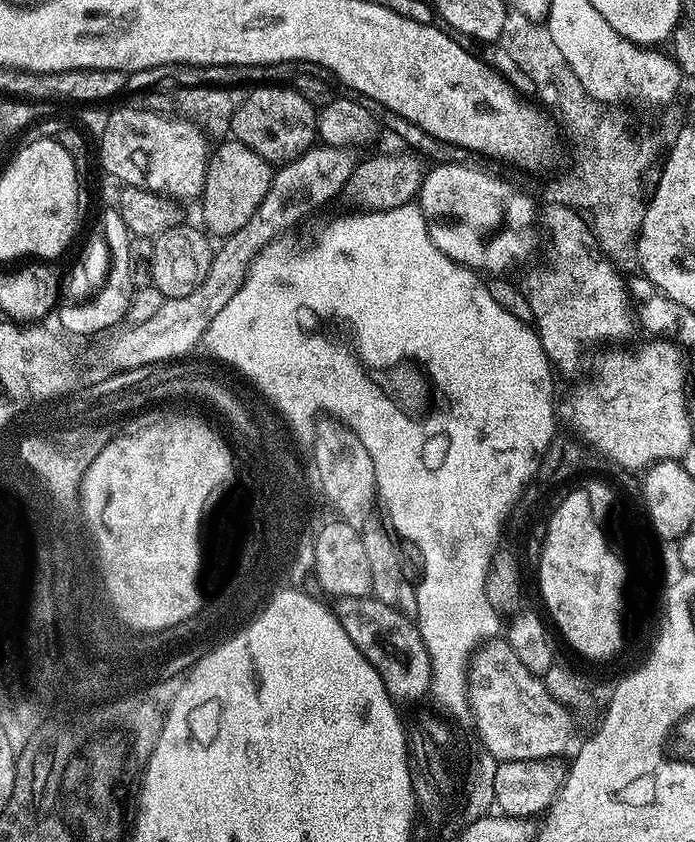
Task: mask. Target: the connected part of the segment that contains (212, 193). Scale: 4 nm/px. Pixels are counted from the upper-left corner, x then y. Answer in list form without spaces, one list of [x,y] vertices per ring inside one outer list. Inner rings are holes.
[[[228,138],[217,144],[220,145],[213,147],[208,157],[204,190],[198,203],[200,212],[204,215],[203,227],[213,237],[223,238],[242,230],[242,226],[250,222],[254,210],[262,206],[266,190],[270,190],[274,168],[266,158],[254,154],[254,150],[250,150],[250,146],[246,146],[241,140]]]

